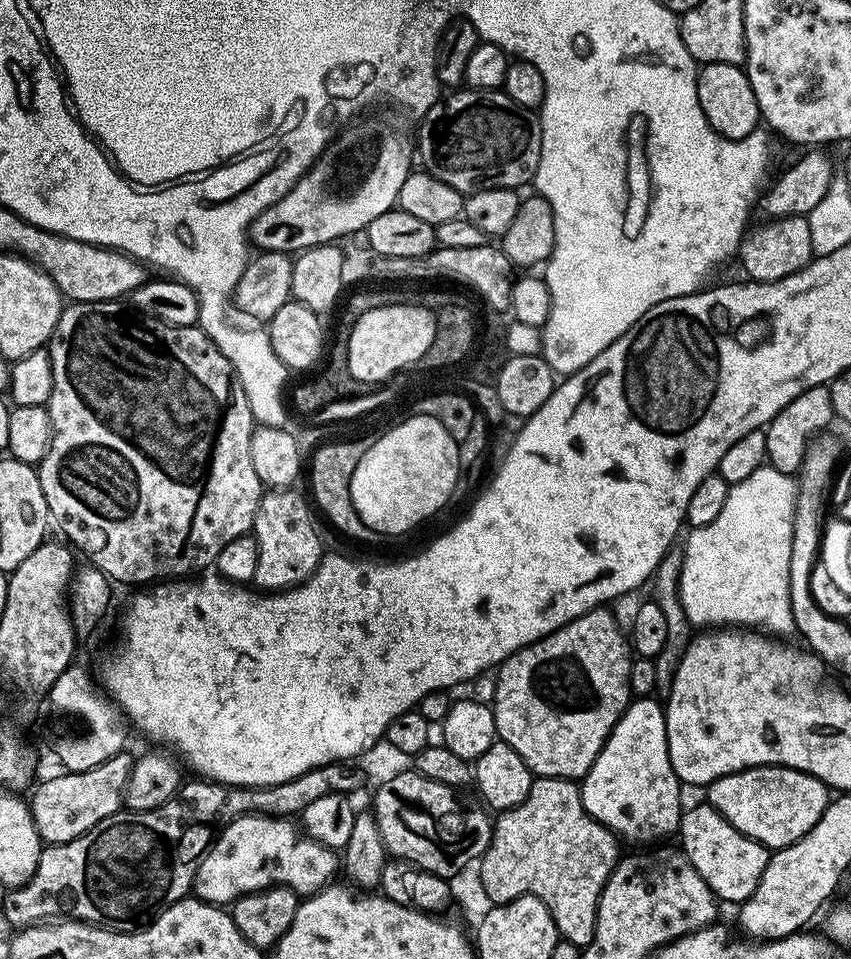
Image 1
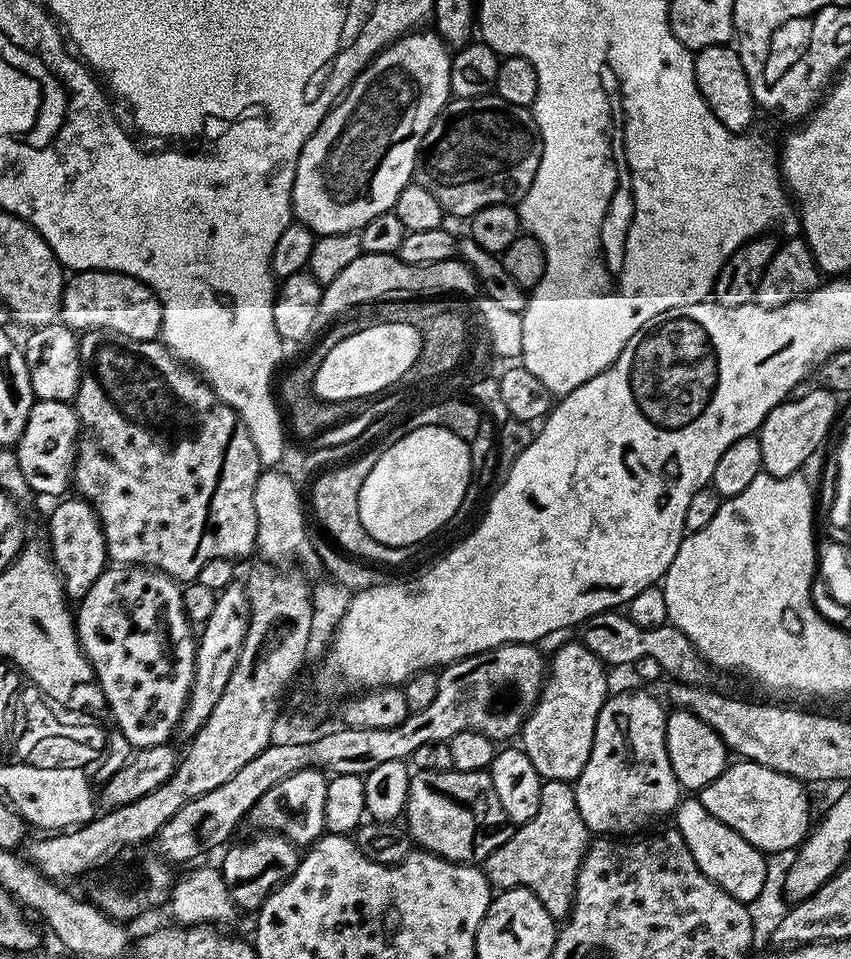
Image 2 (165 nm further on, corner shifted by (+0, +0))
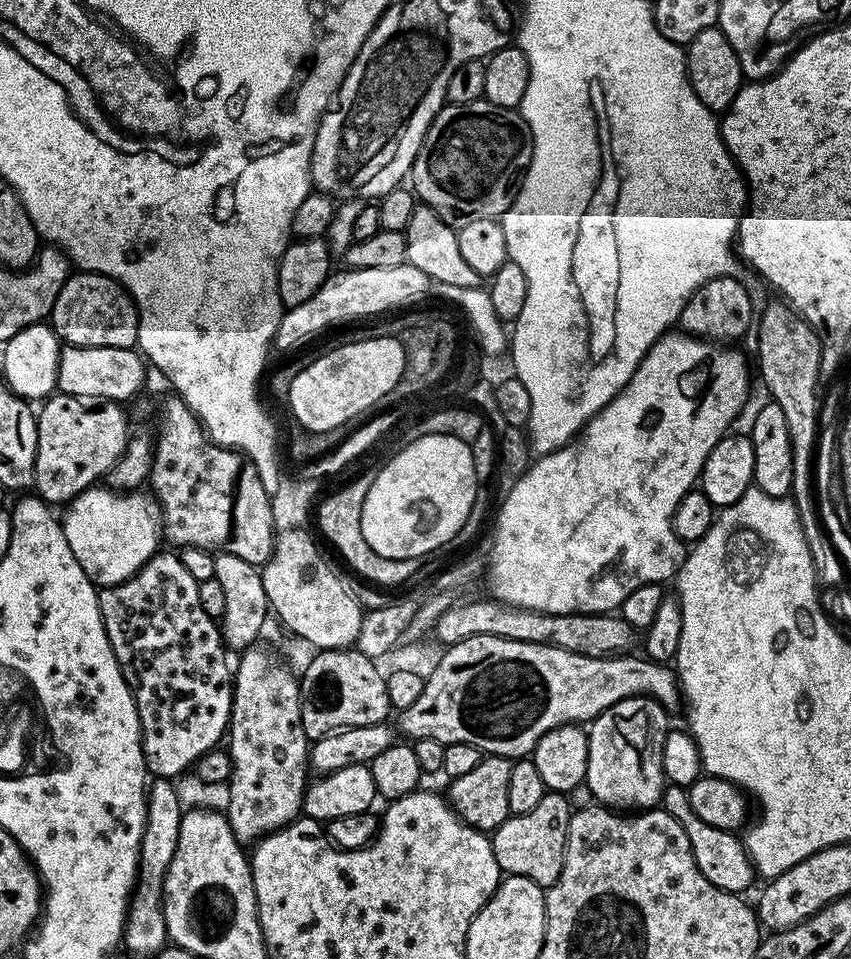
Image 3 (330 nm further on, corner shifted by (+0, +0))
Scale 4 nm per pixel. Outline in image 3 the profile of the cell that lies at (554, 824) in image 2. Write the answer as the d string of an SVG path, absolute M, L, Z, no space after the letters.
M545 791L542 802L526 814L512 814L502 826L491 833L494 858L501 873L509 876L530 878L542 889L551 888L562 874L564 851L566 850L566 830L570 826L573 805L568 805L569 797L563 792Z

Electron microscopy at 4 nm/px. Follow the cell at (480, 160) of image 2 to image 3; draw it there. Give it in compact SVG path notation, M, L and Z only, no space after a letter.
M483 98L465 104L445 103L424 135L416 161L412 163L410 184L415 195L448 224L459 226L474 222L474 218L495 220L503 217L508 207L516 201L520 182L531 161L532 131L517 109L494 106Z

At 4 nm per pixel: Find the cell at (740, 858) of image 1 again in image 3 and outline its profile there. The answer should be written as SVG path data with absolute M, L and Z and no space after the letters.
M665 787L662 807L676 819L678 826L682 826L682 830L686 830L686 838L690 838L690 850L694 854L694 862L698 870L702 870L704 877L722 890L744 894L744 891L752 884L754 869L748 850L744 847L743 839L735 831L710 826L710 822L702 822L702 818L694 814L688 793L683 787Z

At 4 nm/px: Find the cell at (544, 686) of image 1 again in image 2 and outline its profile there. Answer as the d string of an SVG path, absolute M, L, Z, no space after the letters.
M579 642L564 644L553 656L546 668L546 679L540 690L540 699L532 707L532 713L524 719L518 737L525 754L534 762L534 770L545 780L566 780L574 782L582 774L586 762L590 758L590 750L594 746L594 734L598 714L610 695L608 689L609 669L596 657L586 650L586 646Z

